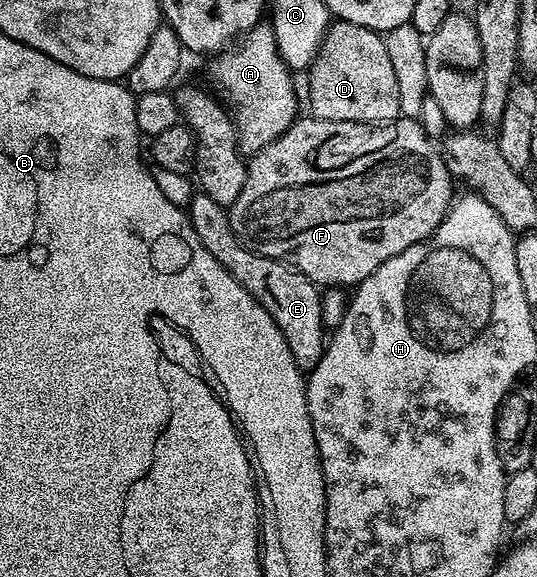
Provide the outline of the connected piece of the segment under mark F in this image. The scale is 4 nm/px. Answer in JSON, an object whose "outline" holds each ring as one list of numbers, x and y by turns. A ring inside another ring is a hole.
{"outline":[[314,115,300,116,273,143,269,143,260,153,250,158,247,167,245,187,241,187,241,195,229,206,232,229,237,239,245,248,251,249,261,256,272,257,273,260,286,262,299,273,305,274,309,280,319,287,354,287,361,284,381,263,393,259,393,255,401,255,409,247,427,240,433,230,447,217,453,204,451,184,453,178,447,170,444,154,435,150,433,142,418,124,418,120,400,116,394,121,382,123,364,123,361,121,326,121]]}

